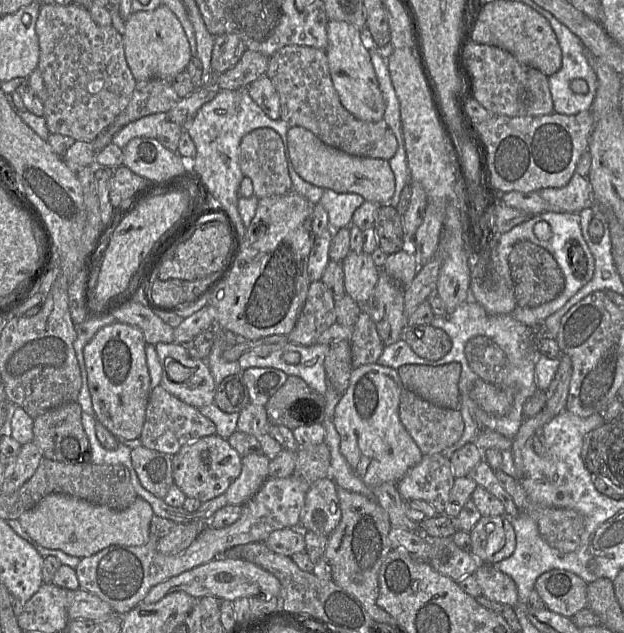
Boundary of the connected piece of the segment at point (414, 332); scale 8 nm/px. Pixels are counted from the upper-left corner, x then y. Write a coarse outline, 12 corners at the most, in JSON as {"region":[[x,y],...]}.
{"region":[[431,324],[408,327],[403,339],[419,357],[443,358],[449,335]]}

